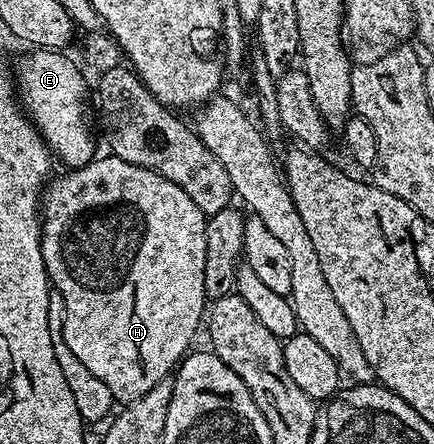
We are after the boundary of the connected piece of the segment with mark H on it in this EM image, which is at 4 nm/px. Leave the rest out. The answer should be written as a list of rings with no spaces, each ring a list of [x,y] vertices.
[[[106,153],[106,154],[103,154],[103,155],[104,155],[104,157],[103,157],[103,159],[102,159],[102,156],[101,156],[101,157],[95,157],[95,159],[94,159],[94,160],[93,160],[93,161],[91,161],[91,163],[86,163],[86,164],[85,164],[85,165],[83,165],[83,167],[76,167],[76,168],[73,168],[73,169],[70,169],[70,170],[67,170],[67,171],[66,171],[66,172],[65,172],[65,173],[66,173],[66,174],[67,174],[67,175],[62,175],[62,176],[60,176],[60,177],[59,177],[59,179],[57,179],[57,177],[54,177],[54,178],[51,178],[51,179],[50,179],[50,180],[49,180],[49,182],[47,182],[47,184],[46,184],[46,186],[45,186],[45,188],[44,188],[44,190],[43,190],[43,191],[42,191],[42,192],[41,192],[41,195],[40,195],[40,238],[41,238],[41,240],[42,240],[42,256],[43,256],[43,257],[44,257],[44,265],[45,265],[45,266],[46,266],[46,276],[47,276],[47,277],[49,277],[49,279],[50,279],[50,281],[51,281],[51,284],[52,284],[52,287],[53,287],[53,290],[56,290],[56,291],[58,291],[58,292],[59,292],[59,293],[60,293],[60,297],[64,297],[64,309],[65,309],[65,310],[66,310],[66,311],[65,311],[65,312],[64,312],[64,314],[63,314],[63,315],[62,315],[62,320],[63,320],[63,321],[64,321],[64,341],[68,341],[68,349],[72,349],[72,353],[76,353],[76,358],[78,358],[78,360],[79,360],[79,361],[81,361],[81,362],[82,362],[82,363],[83,363],[83,365],[84,365],[84,366],[86,366],[86,367],[87,367],[87,369],[88,369],[88,373],[92,373],[92,374],[93,374],[93,375],[95,375],[95,376],[96,376],[96,377],[100,377],[100,381],[104,381],[104,385],[108,385],[108,389],[112,389],[112,397],[113,397],[113,398],[114,398],[114,400],[116,400],[116,401],[117,401],[117,402],[118,402],[118,403],[119,403],[119,404],[122,404],[122,405],[125,405],[125,404],[127,404],[127,403],[135,403],[135,402],[136,402],[136,401],[137,401],[137,400],[138,400],[138,399],[139,399],[139,398],[140,398],[140,397],[144,397],[144,393],[148,393],[148,392],[149,392],[149,391],[151,391],[151,389],[152,389],[152,388],[154,388],[154,387],[155,387],[155,386],[156,386],[156,384],[158,384],[158,383],[161,383],[161,382],[163,382],[163,380],[165,380],[165,379],[166,379],[166,378],[167,378],[167,376],[169,376],[169,375],[170,375],[170,374],[171,374],[171,372],[173,372],[173,371],[174,371],[174,370],[175,370],[175,368],[177,368],[177,366],[178,366],[178,364],[179,364],[179,363],[181,363],[181,362],[182,362],[182,360],[183,360],[183,358],[184,358],[184,356],[185,356],[185,355],[186,355],[186,354],[187,354],[187,352],[189,352],[189,351],[190,351],[190,350],[191,350],[191,347],[192,347],[192,344],[190,344],[190,342],[192,342],[192,341],[193,341],[193,339],[194,339],[194,334],[196,334],[196,333],[197,333],[197,331],[198,331],[198,322],[200,322],[200,321],[201,321],[201,319],[202,319],[202,322],[203,322],[203,319],[204,319],[204,312],[205,312],[205,311],[206,311],[206,310],[207,310],[207,307],[208,307],[208,300],[207,300],[207,297],[206,297],[206,294],[205,294],[205,293],[204,293],[204,257],[205,257],[205,256],[206,256],[206,220],[207,220],[207,218],[208,218],[208,216],[206,216],[206,215],[205,215],[205,214],[204,214],[204,213],[203,213],[203,211],[201,211],[201,210],[200,210],[200,209],[196,209],[196,204],[194,204],[194,203],[193,203],[193,202],[192,202],[192,197],[188,197],[188,193],[184,193],[184,189],[180,189],[180,185],[172,185],[172,181],[168,181],[168,177],[160,177],[160,173],[156,173],[156,172],[155,172],[155,171],[153,171],[153,170],[152,170],[152,169],[144,169],[144,168],[143,168],[143,167],[137,167],[137,166],[136,166],[136,165],[132,165],[132,164],[131,164],[131,163],[129,163],[129,162],[128,162],[128,161],[120,161],[120,157],[116,157],[116,156],[115,156],[115,155],[112,155],[112,154],[109,154],[109,153]]]

